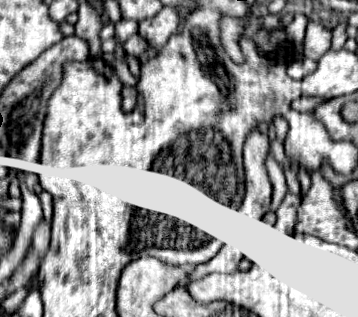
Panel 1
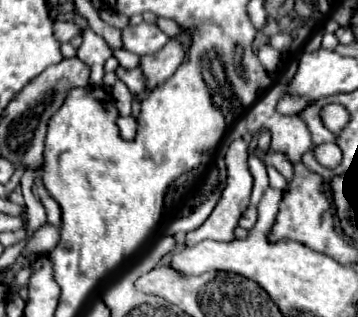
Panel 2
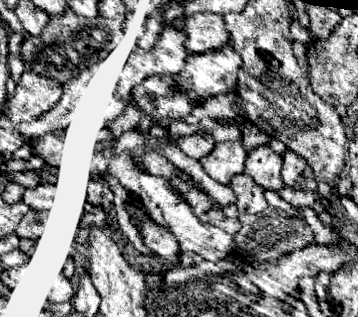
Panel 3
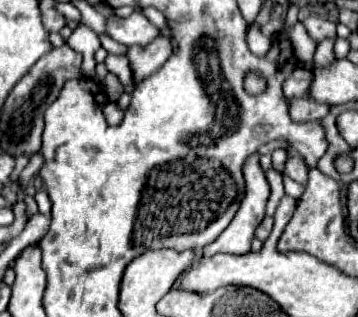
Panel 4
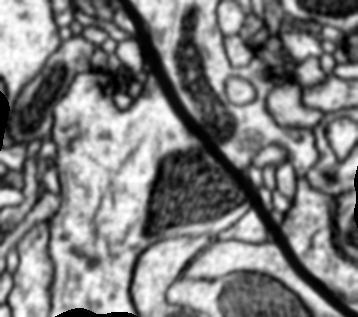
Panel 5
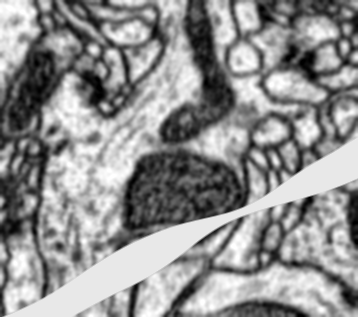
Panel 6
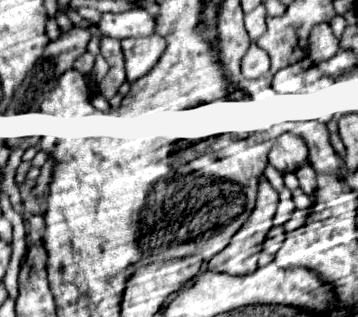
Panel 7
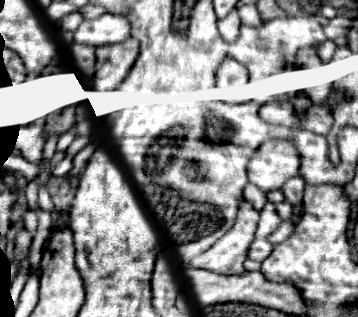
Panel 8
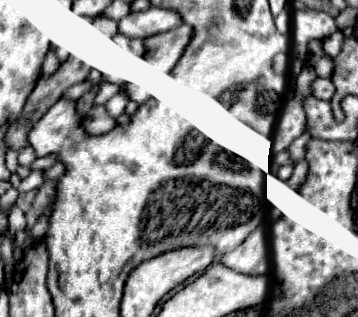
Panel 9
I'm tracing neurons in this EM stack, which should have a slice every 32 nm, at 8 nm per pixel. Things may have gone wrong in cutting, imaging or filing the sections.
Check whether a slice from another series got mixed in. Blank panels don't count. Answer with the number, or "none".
3

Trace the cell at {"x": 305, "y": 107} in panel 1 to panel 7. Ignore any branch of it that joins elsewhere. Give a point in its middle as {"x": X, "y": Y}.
{"x": 293, "y": 80}

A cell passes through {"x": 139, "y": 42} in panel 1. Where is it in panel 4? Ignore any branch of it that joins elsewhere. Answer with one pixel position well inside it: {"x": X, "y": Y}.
{"x": 118, "y": 64}

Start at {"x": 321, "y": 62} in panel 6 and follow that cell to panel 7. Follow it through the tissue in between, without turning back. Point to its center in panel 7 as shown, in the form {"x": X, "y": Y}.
{"x": 322, "y": 46}

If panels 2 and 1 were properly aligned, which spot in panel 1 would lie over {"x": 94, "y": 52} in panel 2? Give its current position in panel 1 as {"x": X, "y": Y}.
{"x": 91, "y": 24}

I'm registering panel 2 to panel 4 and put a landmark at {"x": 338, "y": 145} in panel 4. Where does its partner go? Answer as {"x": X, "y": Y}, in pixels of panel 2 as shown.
{"x": 322, "y": 136}

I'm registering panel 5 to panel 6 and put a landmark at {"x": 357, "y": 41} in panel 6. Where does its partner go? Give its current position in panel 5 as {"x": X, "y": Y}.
{"x": 341, "y": 57}

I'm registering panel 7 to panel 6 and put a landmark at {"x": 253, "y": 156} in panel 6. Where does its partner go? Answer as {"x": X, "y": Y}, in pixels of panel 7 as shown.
{"x": 267, "y": 173}

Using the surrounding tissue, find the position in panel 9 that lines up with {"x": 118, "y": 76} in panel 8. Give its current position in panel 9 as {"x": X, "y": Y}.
{"x": 170, "y": 61}

